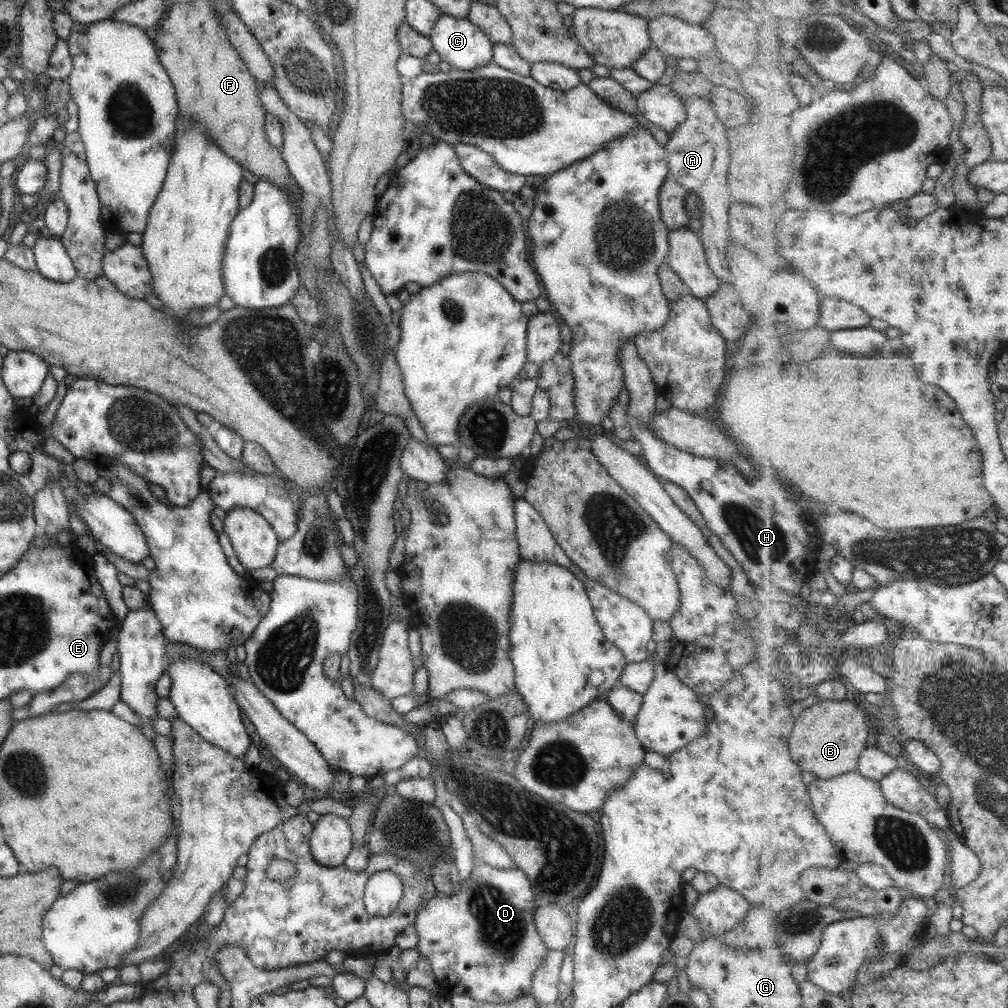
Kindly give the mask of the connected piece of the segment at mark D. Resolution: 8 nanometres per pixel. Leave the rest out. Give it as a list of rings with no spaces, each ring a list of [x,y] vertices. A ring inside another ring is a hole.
[[[477,863],[472,865],[469,876],[465,880],[465,884],[459,885],[451,894],[435,893],[432,898],[421,902],[420,907],[417,907],[416,918],[413,925],[417,935],[417,952],[423,960],[430,962],[431,972],[435,977],[435,983],[438,985],[439,996],[449,999],[451,995],[463,994],[469,999],[477,1002],[489,1002],[493,1004],[501,1002],[511,1002],[521,996],[529,995],[531,993],[531,981],[533,981],[533,973],[537,967],[541,965],[541,959],[545,957],[545,943],[541,940],[539,933],[536,931],[534,925],[534,909],[533,900],[536,896],[529,886],[529,879],[525,876],[522,870],[517,867],[498,869],[491,868],[487,864]]]

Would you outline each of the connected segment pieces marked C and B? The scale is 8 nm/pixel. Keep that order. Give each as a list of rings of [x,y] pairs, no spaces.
[[[441,15],[428,39],[432,51],[452,69],[474,71],[492,62],[492,42],[466,19]]]
[[[825,699],[824,701],[811,705],[799,715],[796,719],[795,730],[792,730],[791,750],[793,750],[793,758],[797,758],[797,764],[803,770],[813,772],[813,774],[817,774],[821,779],[833,778],[857,771],[861,754],[872,745],[874,737],[869,732],[869,729],[872,727],[869,714],[870,712],[863,705],[855,705],[853,702],[845,699]]]

